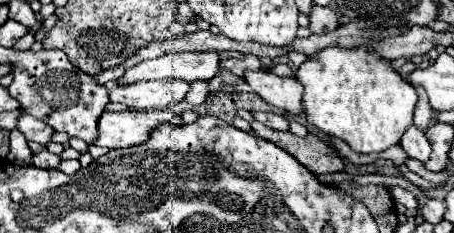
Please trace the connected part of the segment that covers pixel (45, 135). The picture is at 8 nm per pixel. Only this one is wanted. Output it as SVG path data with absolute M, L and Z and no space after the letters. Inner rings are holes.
M21 113L21 117L17 119L17 129L27 137L27 141L37 141L41 145L47 145L53 135L53 129L49 129L49 125L45 125L43 121L37 121L27 113Z

